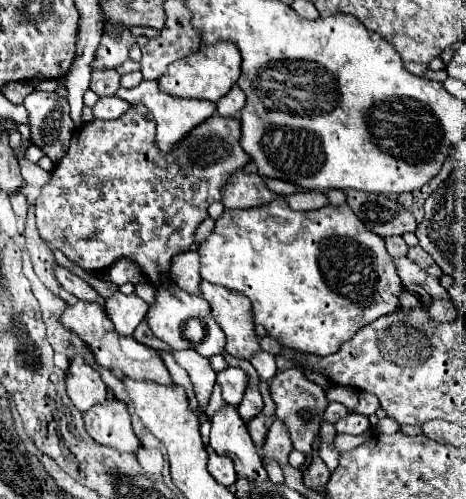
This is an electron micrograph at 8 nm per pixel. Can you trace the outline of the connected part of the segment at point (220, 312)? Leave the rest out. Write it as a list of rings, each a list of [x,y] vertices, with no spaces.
[[[206,280],[200,282],[200,292],[202,298],[210,304],[214,320],[226,334],[224,352],[250,360],[250,356],[260,350],[258,338],[254,334],[250,300],[236,290],[226,290],[224,286]]]

